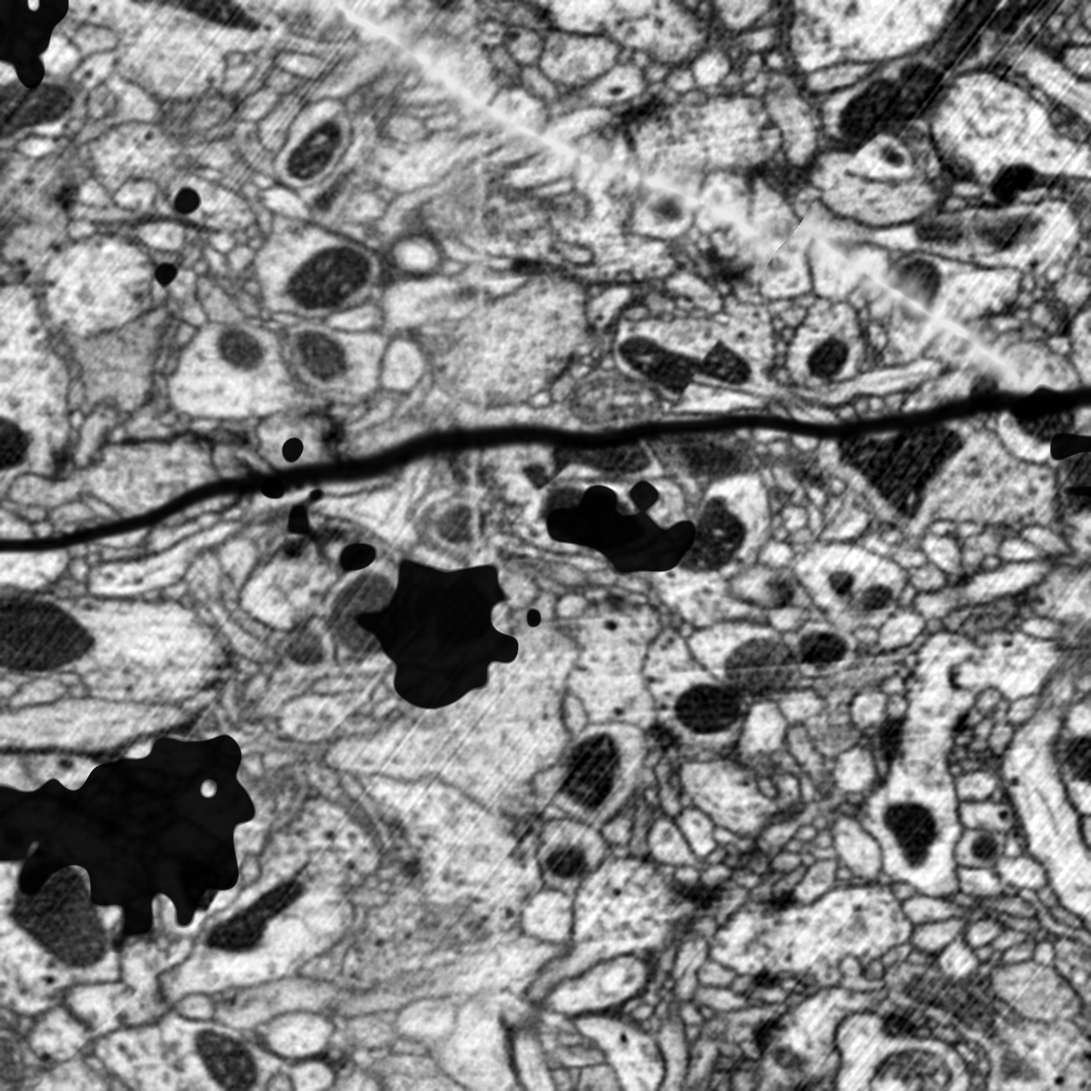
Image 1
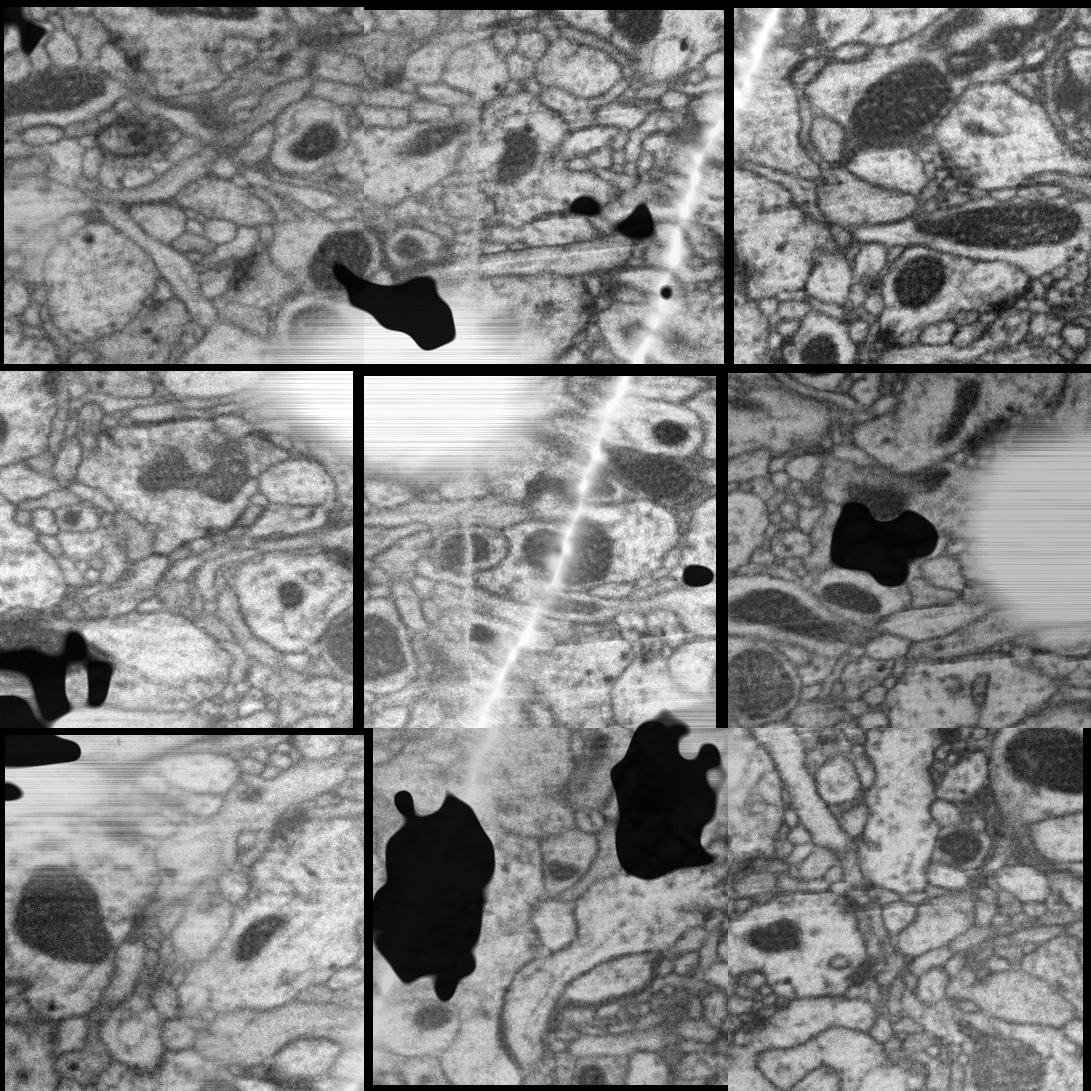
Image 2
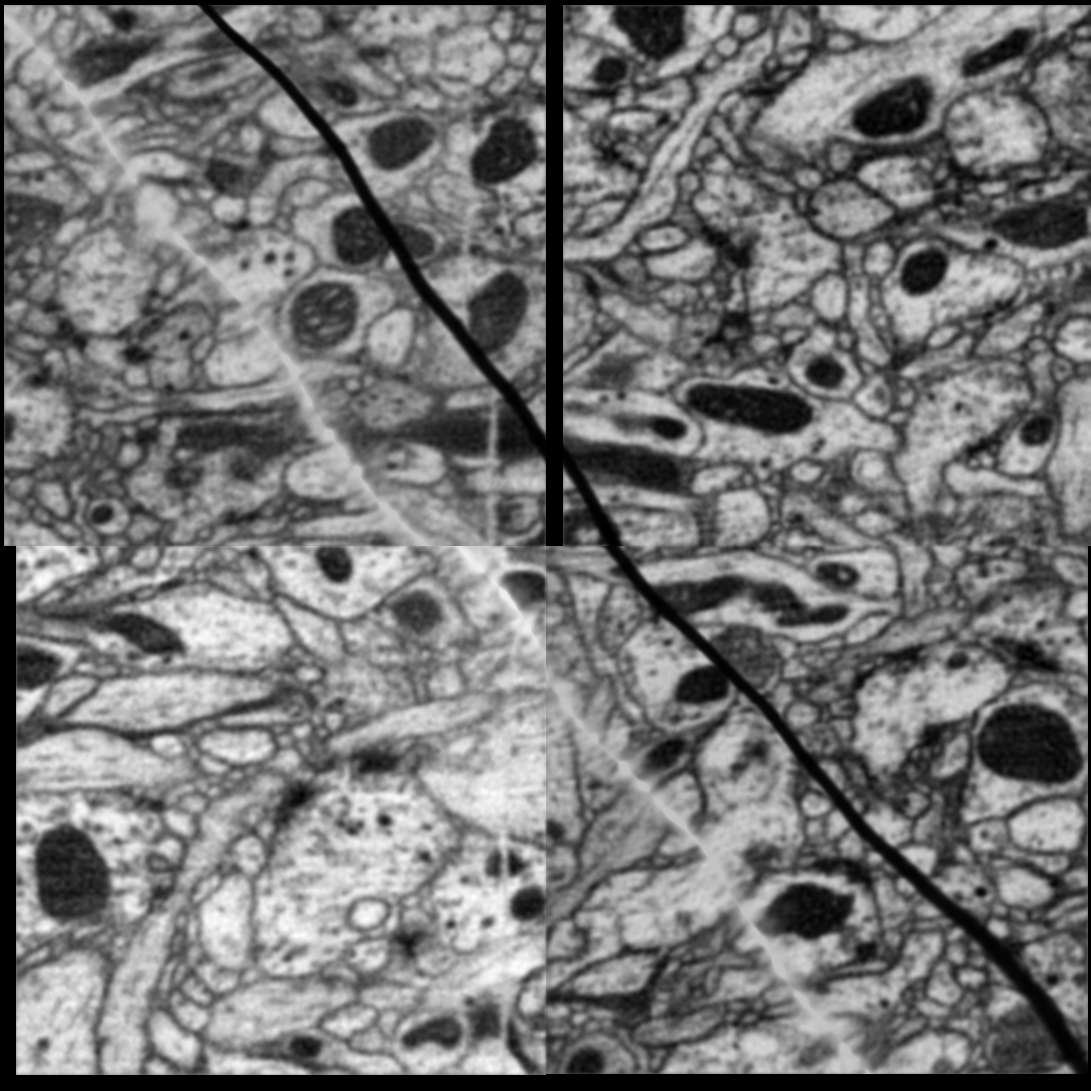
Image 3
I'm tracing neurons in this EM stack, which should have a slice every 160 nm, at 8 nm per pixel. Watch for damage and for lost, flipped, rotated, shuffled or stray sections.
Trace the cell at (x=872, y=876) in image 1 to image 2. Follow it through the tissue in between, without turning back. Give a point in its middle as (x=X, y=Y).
(x=778, y=732)

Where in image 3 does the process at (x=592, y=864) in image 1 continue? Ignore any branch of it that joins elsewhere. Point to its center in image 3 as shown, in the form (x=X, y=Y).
(x=560, y=867)

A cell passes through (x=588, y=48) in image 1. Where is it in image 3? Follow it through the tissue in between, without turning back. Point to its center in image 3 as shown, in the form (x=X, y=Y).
(x=578, y=64)

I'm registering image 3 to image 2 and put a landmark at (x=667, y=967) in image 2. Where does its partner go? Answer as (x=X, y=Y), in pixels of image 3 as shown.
(x=661, y=968)

